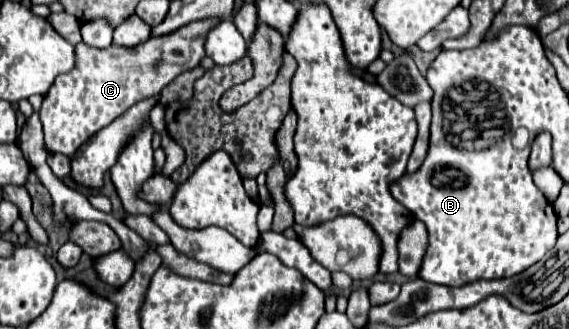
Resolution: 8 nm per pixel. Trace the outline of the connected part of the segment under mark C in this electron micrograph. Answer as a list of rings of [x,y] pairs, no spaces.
[[[223,18],[193,20],[175,32],[153,36],[147,42],[137,44],[133,48],[117,44],[111,44],[107,48],[95,48],[85,42],[79,42],[75,46],[77,54],[75,70],[71,70],[69,74],[61,74],[61,78],[53,82],[39,110],[47,150],[51,154],[59,152],[65,154],[67,158],[73,158],[77,148],[87,138],[91,138],[97,130],[113,122],[135,102],[159,94],[181,72],[199,66],[199,62],[205,58],[207,34],[219,22],[223,22]]]

